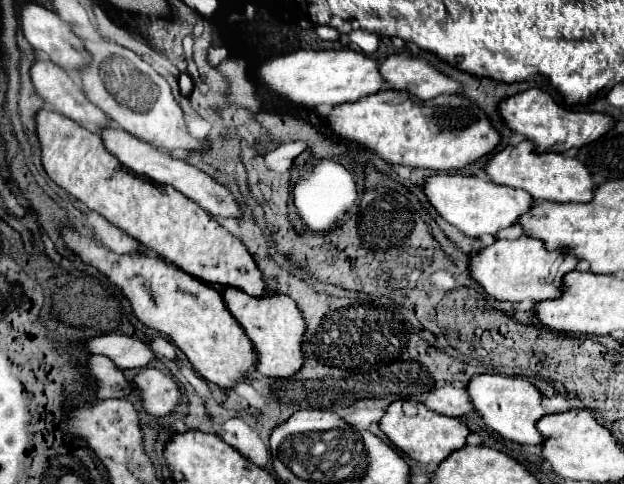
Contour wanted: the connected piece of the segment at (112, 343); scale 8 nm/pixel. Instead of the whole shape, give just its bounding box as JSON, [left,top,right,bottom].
[85,333,155,369]

